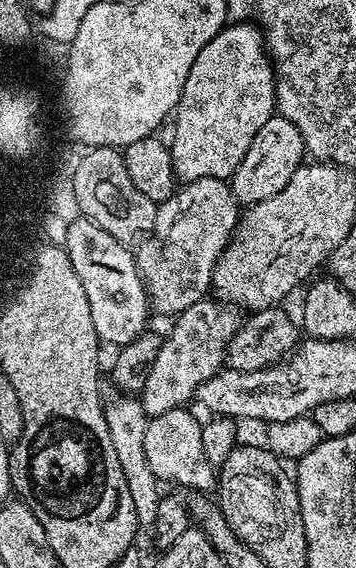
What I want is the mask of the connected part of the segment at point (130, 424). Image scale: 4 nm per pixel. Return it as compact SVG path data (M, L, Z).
M129 394L121 395L125 396L117 396L114 400L106 399L104 401L107 434L111 434L111 446L115 446L115 454L119 457L119 466L123 466L123 474L127 478L127 488L131 490L131 500L135 502L138 525L142 529L149 530L153 527L155 516L159 514L159 502L163 495L162 489L157 489L159 481L147 462L147 450L145 449L145 435L151 417L145 412L140 399Z

